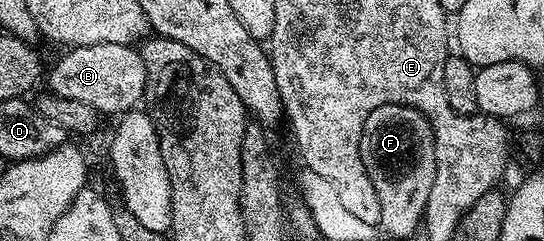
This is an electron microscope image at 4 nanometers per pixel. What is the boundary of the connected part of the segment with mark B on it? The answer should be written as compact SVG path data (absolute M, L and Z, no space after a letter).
M97 43L96 45L76 45L74 47L68 48L67 53L55 66L51 69L51 74L46 74L45 85L47 81L48 87L46 87L52 94L57 96L63 96L65 99L77 99L80 103L89 103L89 107L93 107L101 115L107 115L107 113L115 113L114 115L122 115L138 106L140 102L144 100L145 94L147 92L147 68L143 62L142 52L138 48L132 47L130 45L122 45L121 43Z

